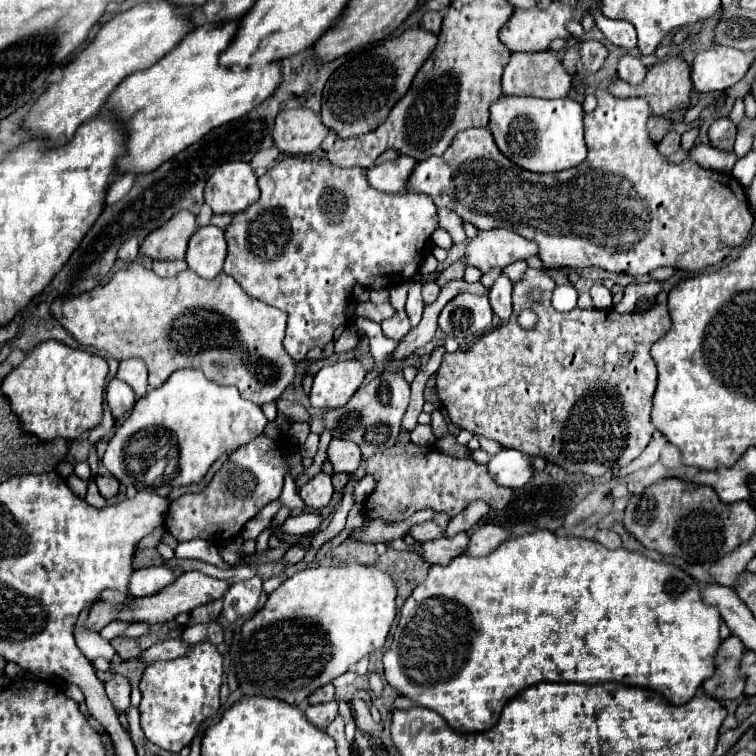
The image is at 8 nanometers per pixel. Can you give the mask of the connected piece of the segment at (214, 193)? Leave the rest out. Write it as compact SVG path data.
M231 161L211 175L205 187L205 203L213 213L241 213L259 199L257 177L249 163Z

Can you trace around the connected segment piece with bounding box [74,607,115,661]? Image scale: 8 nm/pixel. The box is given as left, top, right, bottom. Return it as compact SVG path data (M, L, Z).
M87 607L85 611L81 611L78 617L77 625L74 629L76 643L89 661L93 661L93 659L97 659L97 657L103 657L103 659L111 661L113 655L115 655L115 649L113 649L98 632L87 632L84 627L89 609L91 609L91 607Z

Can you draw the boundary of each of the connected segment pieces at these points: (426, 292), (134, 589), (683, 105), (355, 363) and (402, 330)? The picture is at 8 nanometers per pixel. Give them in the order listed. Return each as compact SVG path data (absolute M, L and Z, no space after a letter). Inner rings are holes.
M429 281L429 283L425 283L423 285L423 301L429 305L429 303L433 303L435 299L437 299L437 295L439 295L439 285L435 283L435 281Z
M165 565L135 569L129 579L129 593L133 597L147 597L147 595L153 595L159 589L171 585L175 579L177 577L173 575L173 571L167 569Z
M667 57L665 61L661 61L659 65L653 65L643 83L639 85L629 85L621 79L615 79L607 91L615 97L643 97L647 99L653 115L661 115L661 117L667 117L671 121L679 121L683 119L683 113L689 109L689 95L691 95L691 89L693 89L693 83L691 83L691 69L689 65L681 59L681 57Z
M359 359L341 361L329 367L323 367L315 379L309 401L319 409L341 409L359 389L365 379L365 371Z
M397 311L391 319L385 319L385 321L381 323L381 327L383 327L385 337L395 339L395 341L401 341L401 339L409 333L411 323L409 323L409 317L407 317L405 311Z

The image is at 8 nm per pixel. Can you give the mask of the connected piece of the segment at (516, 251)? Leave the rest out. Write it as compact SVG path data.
M491 229L481 231L479 237L469 241L465 251L467 263L487 273L489 269L503 269L515 261L527 261L537 255L537 245L529 239L509 231L509 229Z

